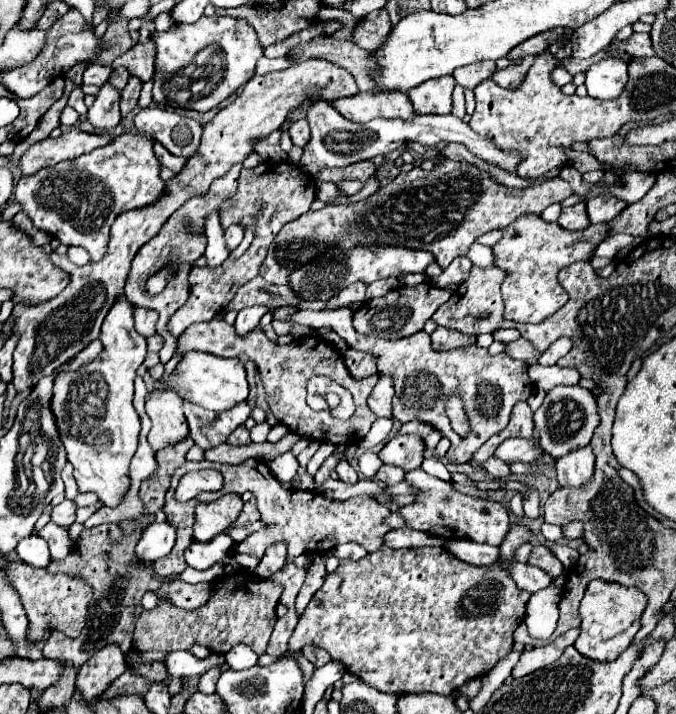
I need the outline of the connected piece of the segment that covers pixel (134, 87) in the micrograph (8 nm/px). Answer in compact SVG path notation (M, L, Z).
M130 75L128 85L122 89L122 101L120 101L120 109L122 109L122 117L126 117L136 105L138 105L138 95L142 89L142 81L134 75Z

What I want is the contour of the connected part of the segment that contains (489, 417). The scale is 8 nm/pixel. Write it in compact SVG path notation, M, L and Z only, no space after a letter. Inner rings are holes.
M298 309L292 313L292 321L320 329L328 327L336 331L352 349L370 353L376 359L378 371L386 371L394 379L394 399L392 399L392 413L398 421L424 421L432 427L438 427L444 437L450 439L450 449L446 453L446 459L450 463L468 463L472 455L482 447L482 443L496 433L496 429L504 429L510 419L510 411L514 403L526 401L534 385L528 379L528 365L522 361L516 361L508 357L506 353L490 355L488 349L480 349L476 345L448 351L448 353L436 353L430 345L430 335L424 331L418 331L416 335L402 337L402 339L386 339L380 335L362 335L352 327L352 309L336 309L336 311L312 311L312 309ZM452 389L460 389L464 397L466 413L470 415L472 431L466 439L452 431L450 419L446 417L443 404L446 395ZM436 399L439 399L436 403ZM495 431L495 432L494 432Z

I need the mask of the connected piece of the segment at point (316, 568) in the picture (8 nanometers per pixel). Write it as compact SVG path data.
M318 553L314 555L314 561L306 573L306 581L298 593L298 599L296 599L296 611L298 611L298 617L304 613L306 605L310 603L312 595L322 587L324 583L324 577L326 577L326 559L328 555L326 553Z

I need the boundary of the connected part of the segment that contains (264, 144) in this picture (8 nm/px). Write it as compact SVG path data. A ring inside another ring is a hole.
M276 130L266 138L254 143L254 151L261 155L264 162L279 163L287 161L287 153L280 148L281 134L281 130Z

